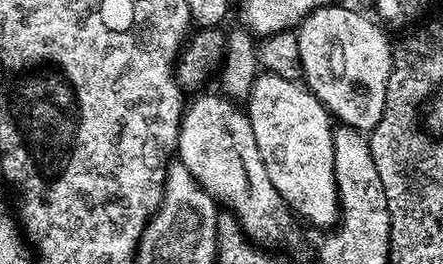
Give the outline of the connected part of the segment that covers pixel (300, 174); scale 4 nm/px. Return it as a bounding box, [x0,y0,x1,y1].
[245,73,339,228]

